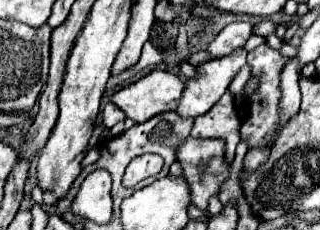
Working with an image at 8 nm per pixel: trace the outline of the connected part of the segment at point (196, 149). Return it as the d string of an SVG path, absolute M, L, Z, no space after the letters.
M189 136L185 144L179 146L177 160L183 164L183 176L189 182L191 202L205 212L209 198L217 196L229 178L231 164L225 160L225 140Z

